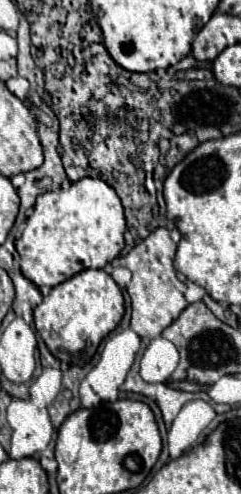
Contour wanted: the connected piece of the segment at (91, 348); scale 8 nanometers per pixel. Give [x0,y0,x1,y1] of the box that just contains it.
[33,269,123,365]

